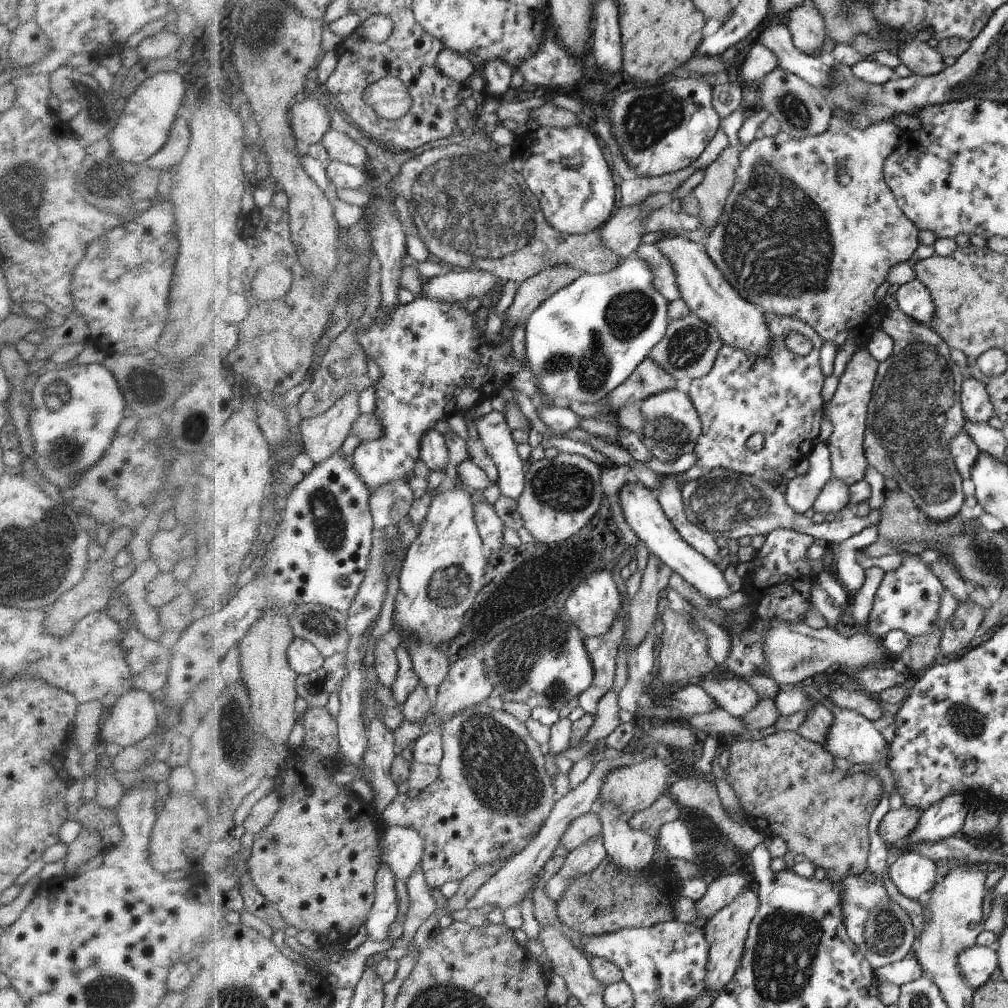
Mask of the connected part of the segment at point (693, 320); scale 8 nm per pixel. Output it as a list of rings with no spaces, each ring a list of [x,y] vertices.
[[[689,312],[684,318],[669,321],[668,330],[664,338],[650,351],[648,358],[652,358],[660,368],[664,368],[677,381],[691,381],[706,376],[717,357],[717,352],[722,348],[723,342],[717,330],[706,324],[696,314]]]

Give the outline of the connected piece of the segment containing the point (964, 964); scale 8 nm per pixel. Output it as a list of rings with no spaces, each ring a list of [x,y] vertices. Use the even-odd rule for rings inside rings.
[[[974,945],[961,952],[960,965],[966,984],[976,990],[980,985],[990,981],[992,972],[999,966],[997,952],[990,947]]]

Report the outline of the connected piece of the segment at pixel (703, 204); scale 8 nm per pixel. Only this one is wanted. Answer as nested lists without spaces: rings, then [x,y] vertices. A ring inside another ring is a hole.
[[[730,144],[718,155],[712,164],[705,168],[704,178],[692,190],[694,196],[696,196],[700,203],[700,214],[698,214],[698,219],[700,220],[699,229],[706,231],[706,235],[709,235],[716,224],[718,224],[718,219],[726,204],[726,198],[728,198],[734,182],[736,182],[736,168],[738,166],[739,152],[736,150],[736,147]]]

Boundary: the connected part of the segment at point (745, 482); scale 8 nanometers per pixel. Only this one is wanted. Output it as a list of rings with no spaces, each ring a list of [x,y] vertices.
[[[716,468],[683,485],[681,495],[686,516],[694,526],[698,526],[702,532],[710,533],[714,539],[725,535],[734,545],[737,540],[758,540],[758,536],[768,536],[778,529],[784,529],[813,536],[816,542],[836,547],[842,541],[862,532],[866,526],[876,526],[882,518],[878,509],[871,510],[861,518],[846,514],[842,519],[829,518],[815,523],[805,513],[794,512],[785,499],[785,494],[765,479],[764,471],[746,475]]]

